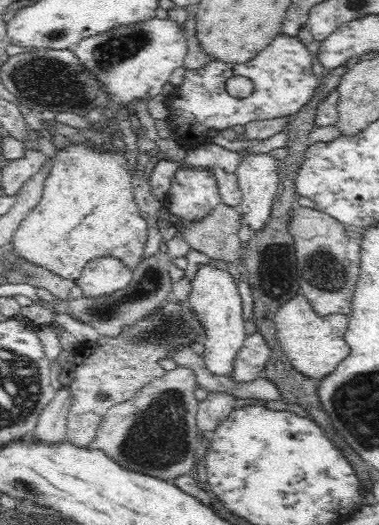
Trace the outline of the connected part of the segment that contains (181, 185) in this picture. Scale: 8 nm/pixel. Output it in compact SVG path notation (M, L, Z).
M195 167L175 171L166 201L166 209L180 218L198 218L206 214L220 203L210 169Z

